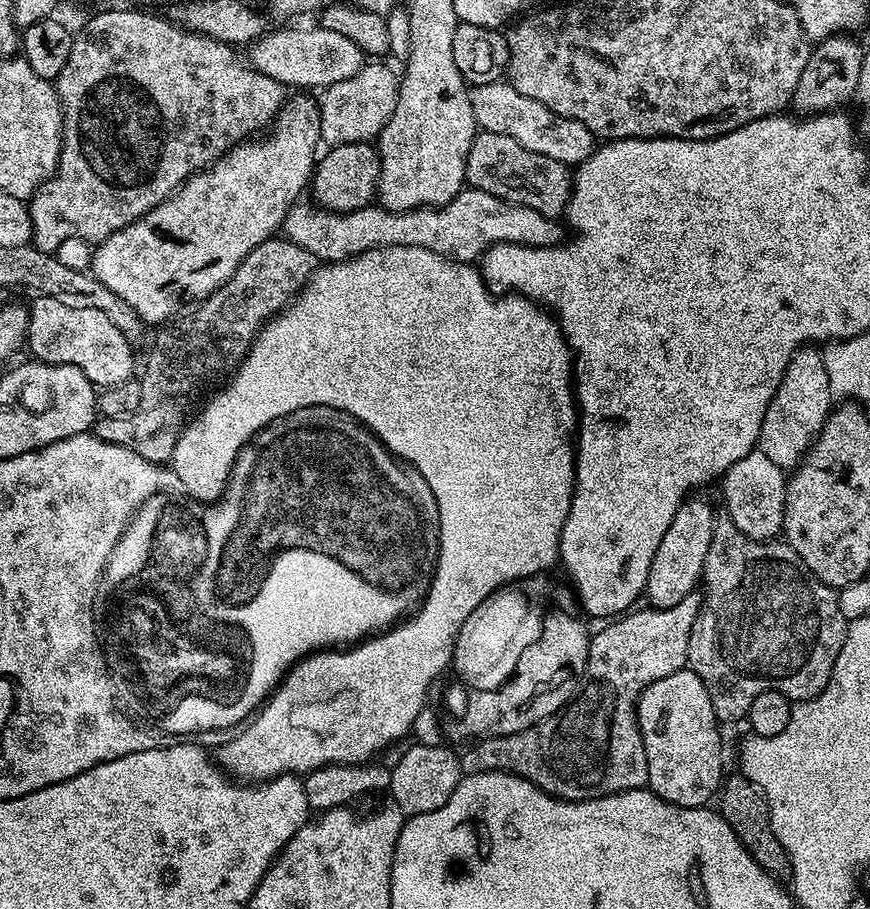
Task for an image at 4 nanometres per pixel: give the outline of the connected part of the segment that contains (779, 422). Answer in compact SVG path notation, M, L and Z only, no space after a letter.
M805 346L793 354L786 366L786 374L782 374L782 382L774 398L770 398L770 406L766 406L766 414L762 418L758 449L783 470L795 469L804 459L834 407L823 355L814 349Z

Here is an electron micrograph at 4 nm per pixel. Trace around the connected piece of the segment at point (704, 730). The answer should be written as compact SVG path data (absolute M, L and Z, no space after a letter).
M685 666L680 668L674 674L666 674L666 678L658 678L658 682L654 682L650 686L646 686L644 693L640 695L640 700L636 703L636 721L640 724L640 733L644 739L646 746L646 762L648 763L648 782L647 787L655 792L657 796L663 798L666 802L677 804L683 808L702 808L709 803L708 799L715 797L722 787L722 775L724 764L720 761L720 728L716 715L714 714L714 706L710 706L710 694L706 690L706 686L702 686L702 678L698 678L698 674L694 674L691 668Z

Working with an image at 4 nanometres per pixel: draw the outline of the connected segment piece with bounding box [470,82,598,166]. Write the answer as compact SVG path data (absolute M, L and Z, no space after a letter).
M507 82L481 84L471 89L470 95L477 129L494 134L506 134L506 138L514 138L518 146L526 146L526 150L534 150L534 154L546 154L546 158L554 158L554 162L575 166L590 158L590 154L598 147L597 137L593 136L585 124L574 118L562 118L554 114L554 110L542 106L542 102L534 102L534 98L526 98L526 94L518 94L518 90L514 90L512 84Z

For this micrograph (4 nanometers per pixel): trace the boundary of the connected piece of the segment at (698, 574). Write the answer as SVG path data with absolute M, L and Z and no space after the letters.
M685 499L684 503L674 514L674 522L670 522L670 526L666 529L666 534L662 534L662 542L658 542L658 550L654 550L654 558L650 562L650 570L648 571L648 580L644 584L644 592L646 593L647 603L654 608L669 608L682 602L682 598L686 598L686 594L697 591L698 585L701 583L704 574L704 563L706 562L706 554L710 550L710 542L712 535L716 529L717 513L712 513L712 508L704 500Z

